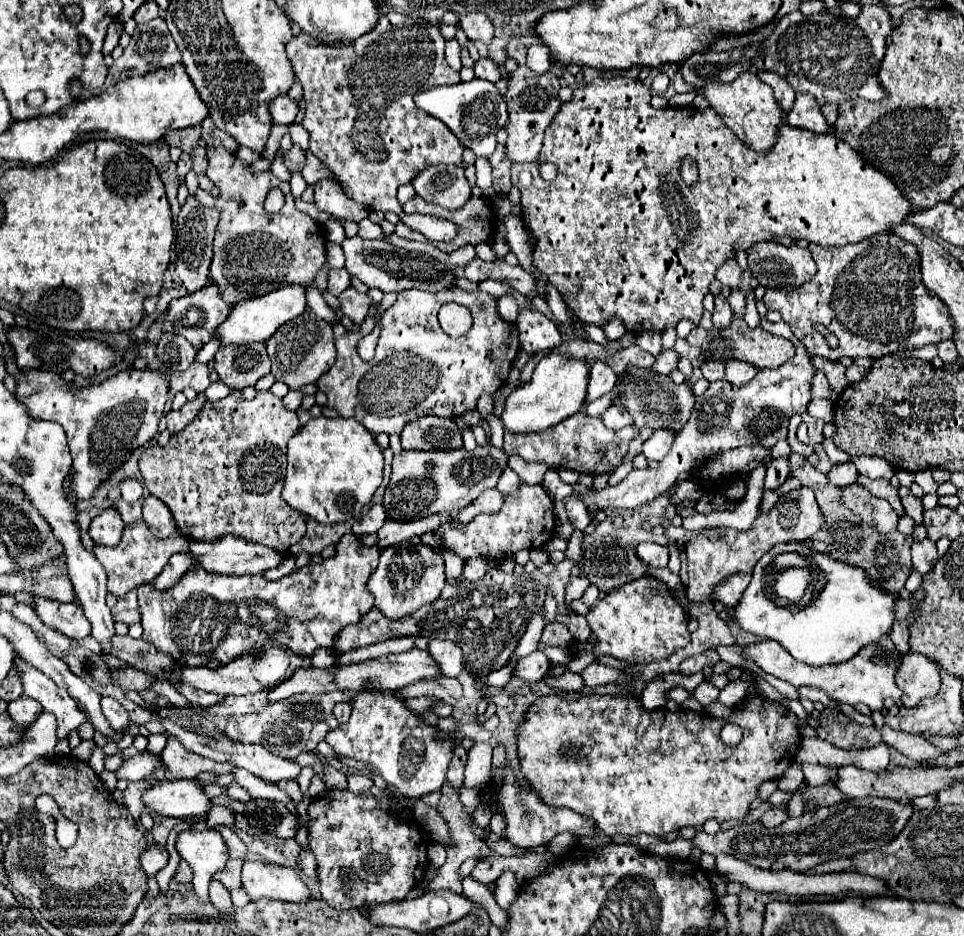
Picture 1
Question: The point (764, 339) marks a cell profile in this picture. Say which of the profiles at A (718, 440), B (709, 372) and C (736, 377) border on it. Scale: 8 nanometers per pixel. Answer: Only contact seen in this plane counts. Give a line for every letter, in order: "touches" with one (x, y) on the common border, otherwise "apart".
A: touches (783, 338)
B: touches (715, 360)
C: touches (743, 361)

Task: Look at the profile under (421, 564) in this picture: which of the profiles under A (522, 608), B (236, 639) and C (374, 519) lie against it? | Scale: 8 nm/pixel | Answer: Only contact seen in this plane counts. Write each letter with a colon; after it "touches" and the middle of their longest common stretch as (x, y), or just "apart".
A: touches (406, 615)
B: touches (369, 578)
C: apart

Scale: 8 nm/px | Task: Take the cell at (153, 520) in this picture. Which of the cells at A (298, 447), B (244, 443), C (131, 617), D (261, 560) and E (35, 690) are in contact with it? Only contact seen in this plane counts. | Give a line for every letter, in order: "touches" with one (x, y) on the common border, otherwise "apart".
A: apart
B: touches (168, 508)
C: apart
D: apart
E: apart

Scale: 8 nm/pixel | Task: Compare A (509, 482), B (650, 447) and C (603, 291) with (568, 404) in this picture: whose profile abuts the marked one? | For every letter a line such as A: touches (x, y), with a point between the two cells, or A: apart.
A: apart
B: apart
C: apart

